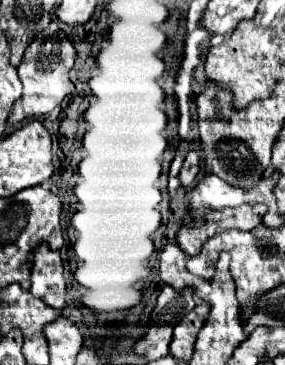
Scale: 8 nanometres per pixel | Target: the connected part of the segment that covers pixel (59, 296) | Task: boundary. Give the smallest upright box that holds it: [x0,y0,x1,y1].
[30,243,66,307]

